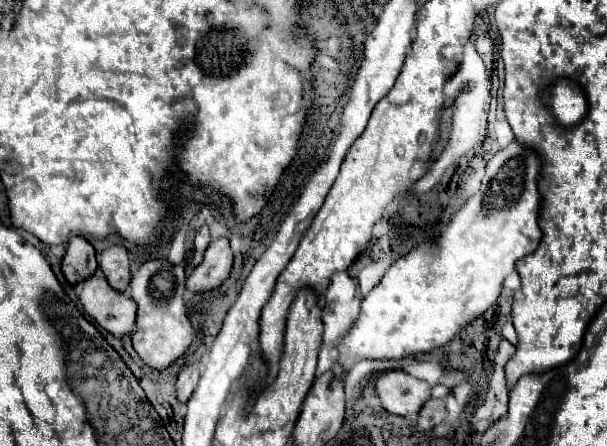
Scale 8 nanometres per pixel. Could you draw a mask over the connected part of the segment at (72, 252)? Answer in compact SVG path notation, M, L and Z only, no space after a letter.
M80 235L72 237L70 245L66 249L66 255L62 259L62 271L64 271L66 279L72 285L76 285L78 281L92 277L96 269L98 269L98 261L96 261L94 247Z

